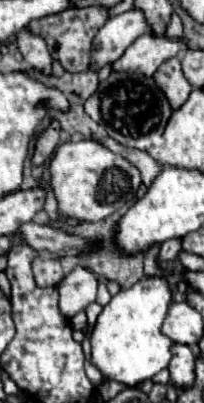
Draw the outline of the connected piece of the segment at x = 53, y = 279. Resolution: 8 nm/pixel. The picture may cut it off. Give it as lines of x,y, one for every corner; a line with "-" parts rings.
36,258
32,262
32,272
34,272
34,280
40,288
58,286
60,280
64,278
64,272
62,272
62,266
60,266
58,258
52,258
52,260

